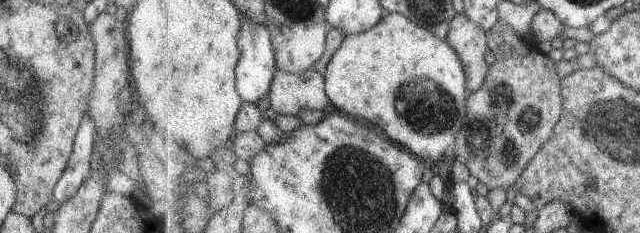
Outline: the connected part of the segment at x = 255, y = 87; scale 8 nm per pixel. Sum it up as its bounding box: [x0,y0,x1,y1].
[236,17,279,104]

